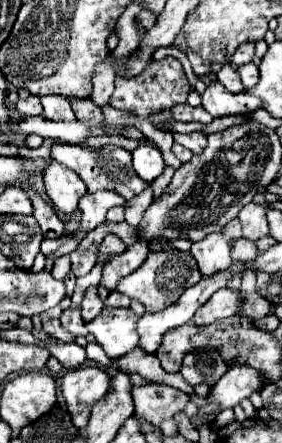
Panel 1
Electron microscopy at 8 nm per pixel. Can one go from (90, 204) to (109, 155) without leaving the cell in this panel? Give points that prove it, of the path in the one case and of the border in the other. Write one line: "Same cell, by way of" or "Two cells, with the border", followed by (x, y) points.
Two cells, with the border (88, 192), (96, 193), (97, 191), (102, 190), (115, 191), (115, 193), (119, 193), (119, 195), (122, 195), (126, 199), (126, 202)

